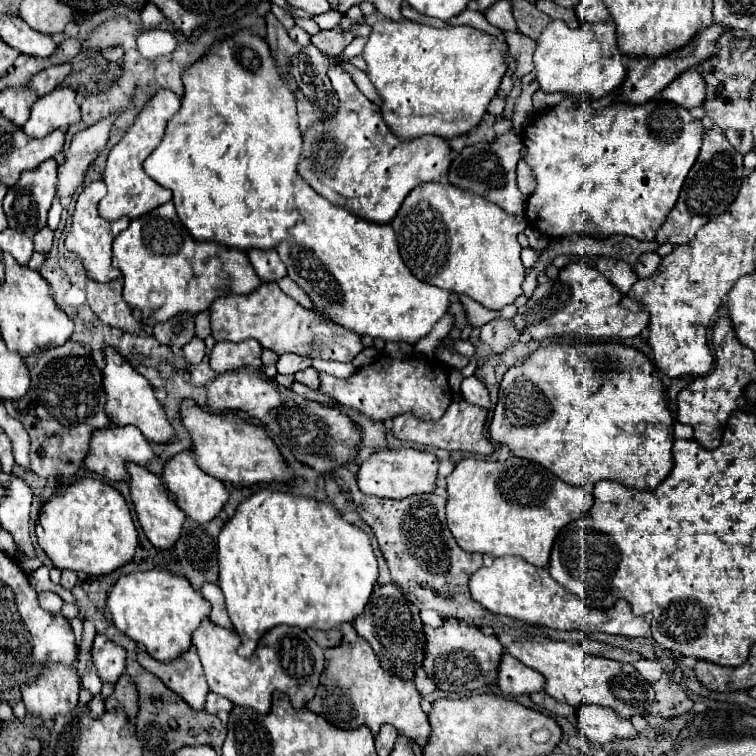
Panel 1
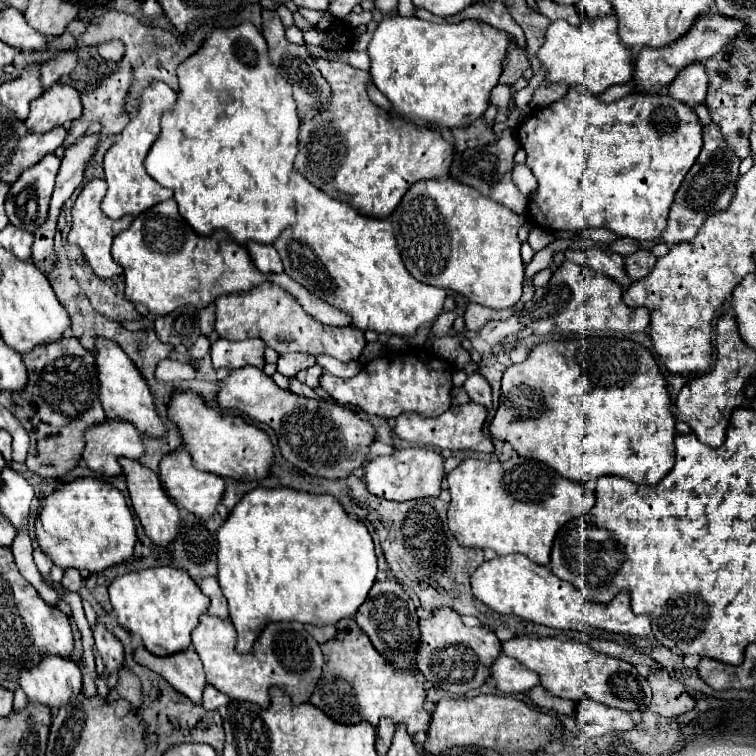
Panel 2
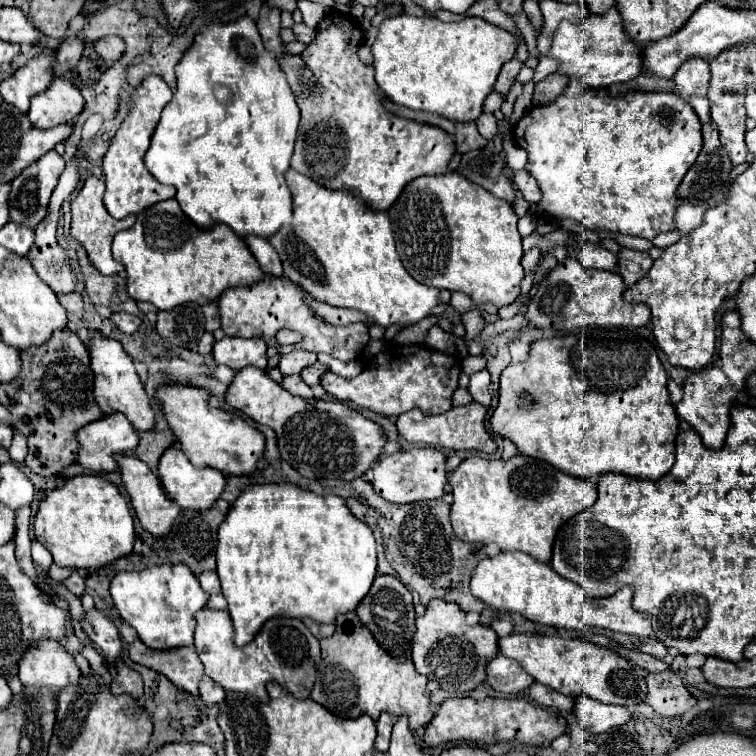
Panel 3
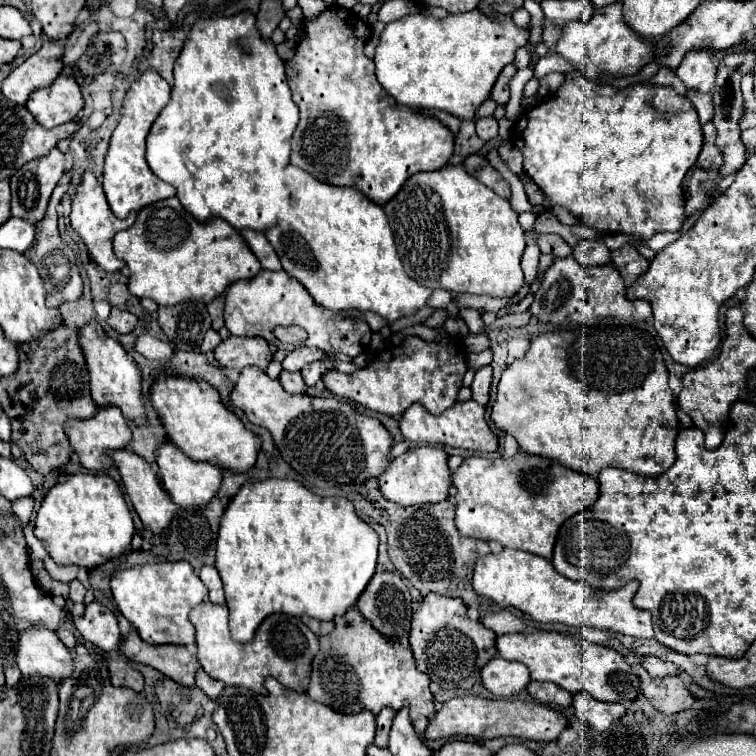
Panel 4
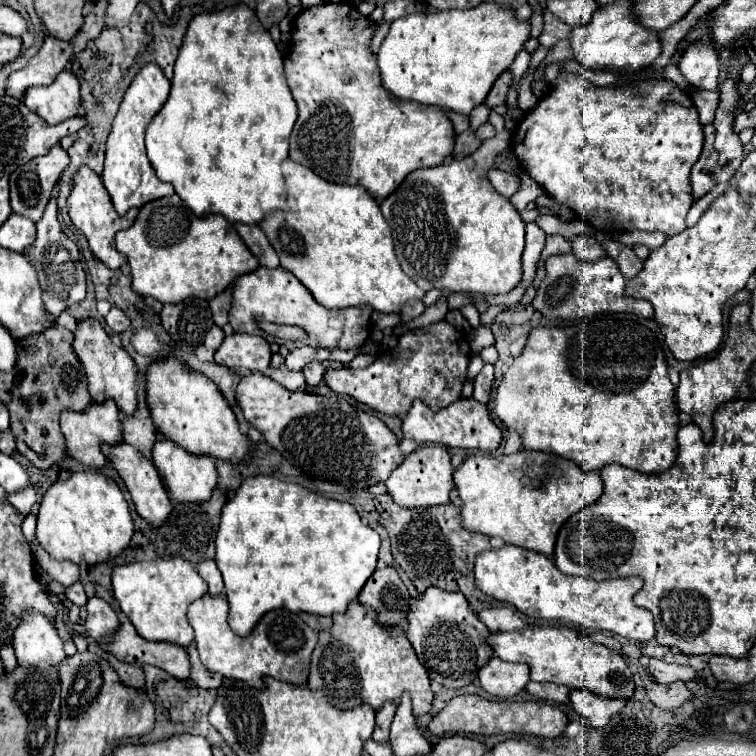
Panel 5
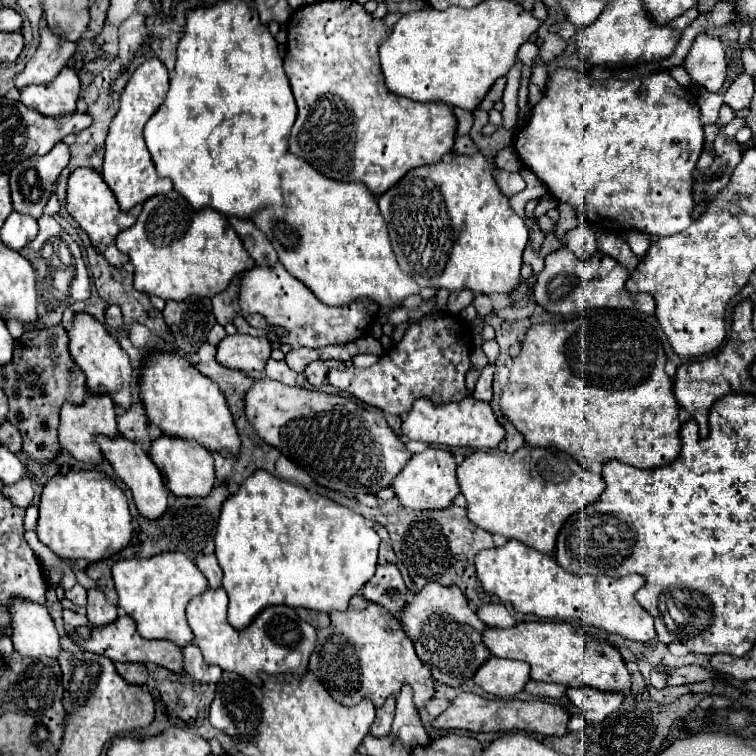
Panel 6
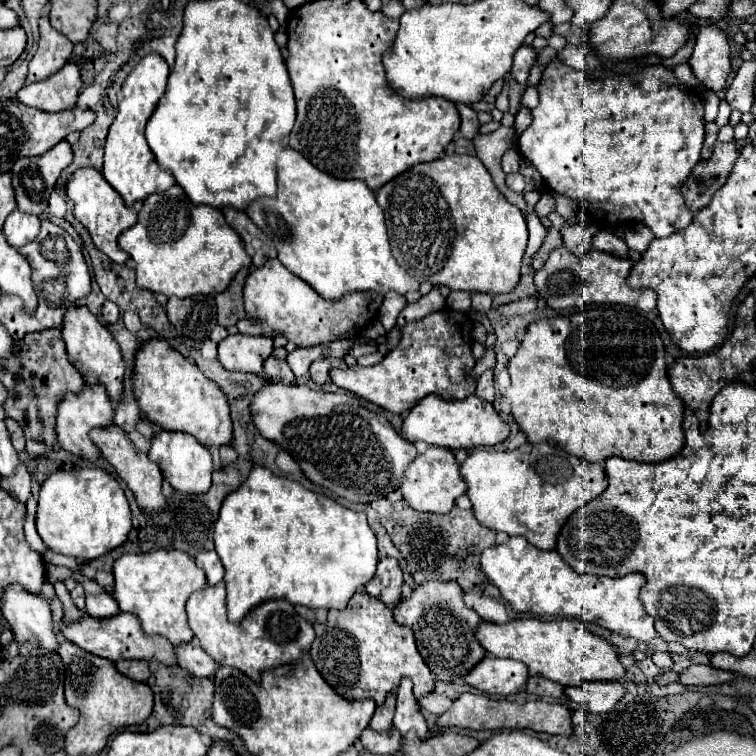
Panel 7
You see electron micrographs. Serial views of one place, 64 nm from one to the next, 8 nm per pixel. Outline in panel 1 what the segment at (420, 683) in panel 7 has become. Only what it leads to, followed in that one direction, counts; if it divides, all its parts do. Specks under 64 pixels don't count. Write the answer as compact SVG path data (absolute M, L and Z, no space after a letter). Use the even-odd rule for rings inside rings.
M352 622L340 626L342 644L334 648L326 648L326 668L320 678L320 686L316 696L306 704L308 710L324 716L328 722L350 726L350 722L358 722L358 726L368 726L372 734L378 734L382 724L392 724L400 734L410 740L428 738L430 724L428 716L420 708L420 692L416 690L412 680L400 680L392 676L380 666L380 660L372 652L370 644L358 636L352 628Z

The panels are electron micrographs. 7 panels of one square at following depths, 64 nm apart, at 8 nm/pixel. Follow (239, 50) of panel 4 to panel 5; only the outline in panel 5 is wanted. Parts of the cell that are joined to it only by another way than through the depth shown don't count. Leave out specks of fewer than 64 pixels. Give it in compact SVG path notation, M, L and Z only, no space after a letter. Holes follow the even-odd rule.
M236 4L234 8L226 8L212 14L196 14L186 30L184 44L180 46L180 56L174 64L174 78L172 78L172 90L166 100L166 104L160 108L160 112L150 120L146 126L146 150L148 158L162 182L170 182L176 190L176 194L190 206L190 210L196 216L206 214L220 214L228 222L240 222L240 224L258 224L268 212L272 210L286 210L286 188L282 178L282 162L288 158L288 136L292 132L292 126L298 118L296 102L290 94L290 88L286 84L286 76L282 70L282 56L278 52L278 46L270 38L270 32L262 28L260 20L256 18L256 12L250 10L246 4Z

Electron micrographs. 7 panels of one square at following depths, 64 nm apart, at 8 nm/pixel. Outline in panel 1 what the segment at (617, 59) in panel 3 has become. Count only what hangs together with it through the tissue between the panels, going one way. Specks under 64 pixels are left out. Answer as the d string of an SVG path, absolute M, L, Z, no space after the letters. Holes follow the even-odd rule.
M552 20L534 52L536 80L544 92L586 94L594 100L616 90L624 82L624 54L616 44L616 26L608 22L584 22L580 28L570 28L562 20Z

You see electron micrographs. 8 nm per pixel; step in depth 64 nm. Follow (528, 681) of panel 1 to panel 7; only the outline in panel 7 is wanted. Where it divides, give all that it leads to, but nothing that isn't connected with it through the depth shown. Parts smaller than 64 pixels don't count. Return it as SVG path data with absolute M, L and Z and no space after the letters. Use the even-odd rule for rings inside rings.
M486 654L484 660L464 676L464 682L472 688L498 696L516 694L526 684L526 680L526 664L510 658L496 658L492 654Z

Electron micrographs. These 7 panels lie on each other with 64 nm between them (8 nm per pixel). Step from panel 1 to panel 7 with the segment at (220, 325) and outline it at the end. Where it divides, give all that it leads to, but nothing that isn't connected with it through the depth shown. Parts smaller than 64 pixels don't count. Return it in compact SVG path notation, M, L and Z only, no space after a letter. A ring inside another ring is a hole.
M276 258L274 264L254 268L248 274L244 284L246 318L236 326L240 332L252 336L274 336L280 332L298 346L316 346L332 342L344 332L356 332L374 316L374 312L378 312L380 304L382 296L376 296L374 292L352 292L352 296L344 296L344 300L324 300L314 288L310 288L310 284L284 268ZM252 318L258 318L260 322L252 324Z

